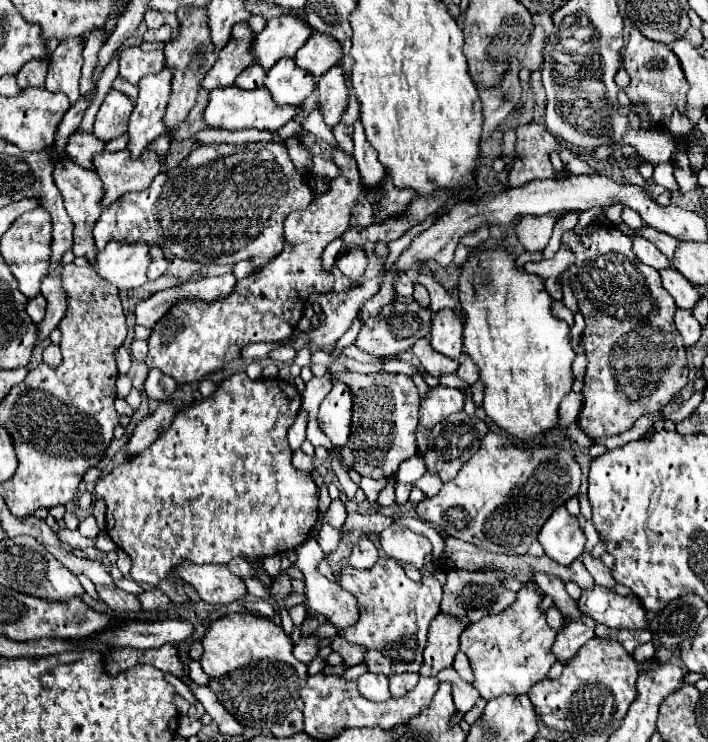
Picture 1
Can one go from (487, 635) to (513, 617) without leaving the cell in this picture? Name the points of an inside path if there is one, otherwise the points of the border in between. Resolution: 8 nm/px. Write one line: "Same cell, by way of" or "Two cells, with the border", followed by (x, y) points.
Same cell, by way of (503, 629)

